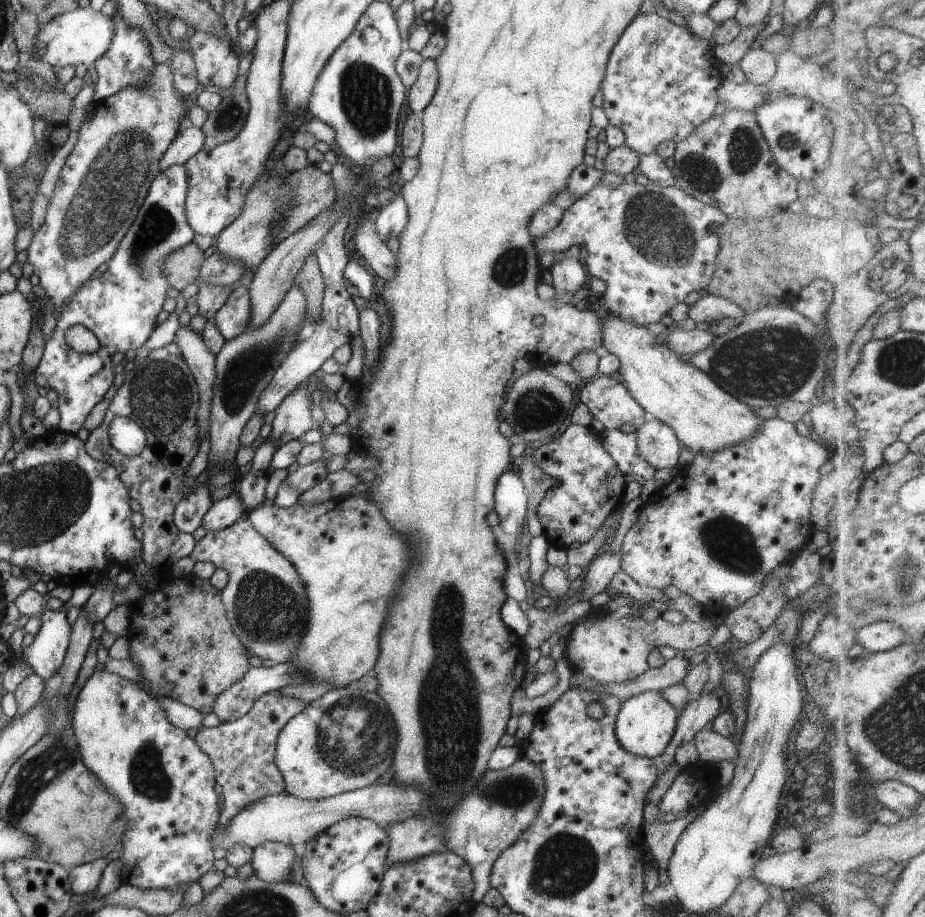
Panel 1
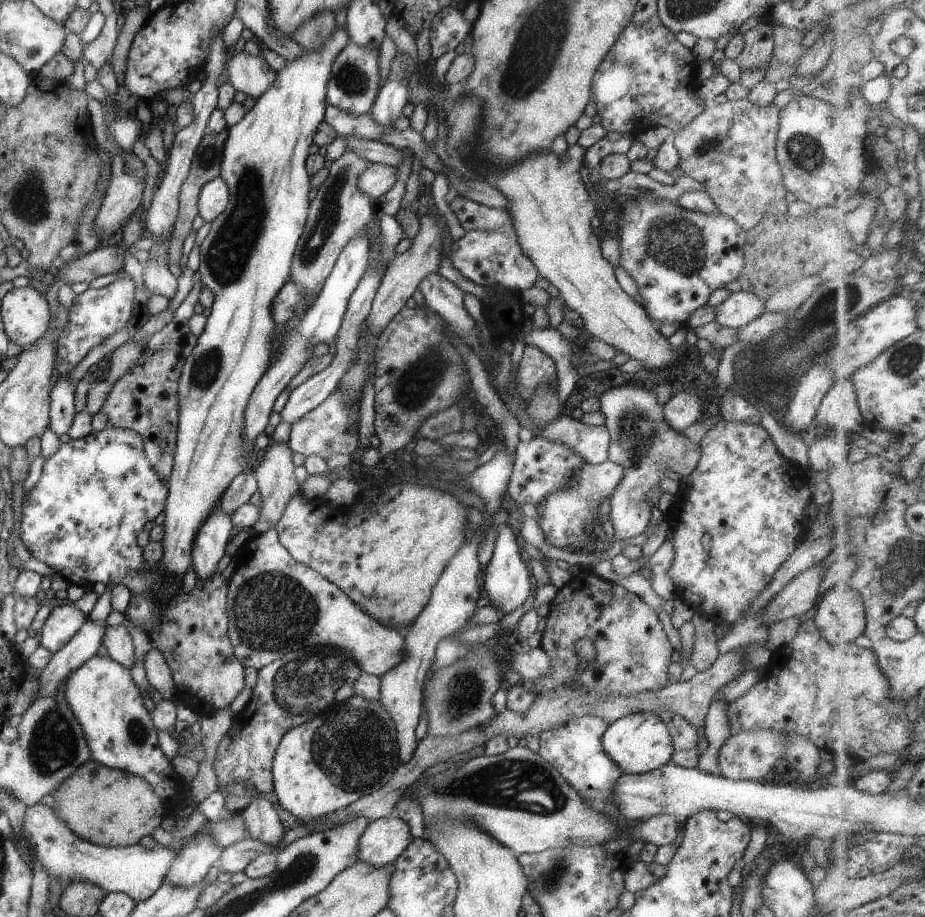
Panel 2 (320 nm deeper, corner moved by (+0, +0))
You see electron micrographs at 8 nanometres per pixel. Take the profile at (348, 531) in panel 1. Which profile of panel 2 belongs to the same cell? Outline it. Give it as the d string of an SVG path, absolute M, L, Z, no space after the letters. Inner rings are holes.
M391 484L387 488L365 485L358 499L349 507L333 507L323 500L323 496L304 500L300 490L297 490L289 498L287 506L283 506L283 514L272 527L277 532L279 544L291 554L295 562L319 572L373 620L398 631L415 622L429 601L437 578L464 542L463 524L466 523L470 508L457 502L448 491L419 484Z

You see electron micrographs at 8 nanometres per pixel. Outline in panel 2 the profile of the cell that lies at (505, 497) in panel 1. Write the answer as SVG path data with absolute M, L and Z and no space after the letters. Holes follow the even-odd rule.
M508 521L504 524L499 524L495 527L497 536L493 542L493 551L489 564L483 568L483 590L489 598L489 603L497 610L501 610L505 614L510 613L519 605L524 605L524 602L529 595L530 572L527 572L527 567L522 562L519 554L519 547L517 546L517 534L513 534L513 530L508 526Z

